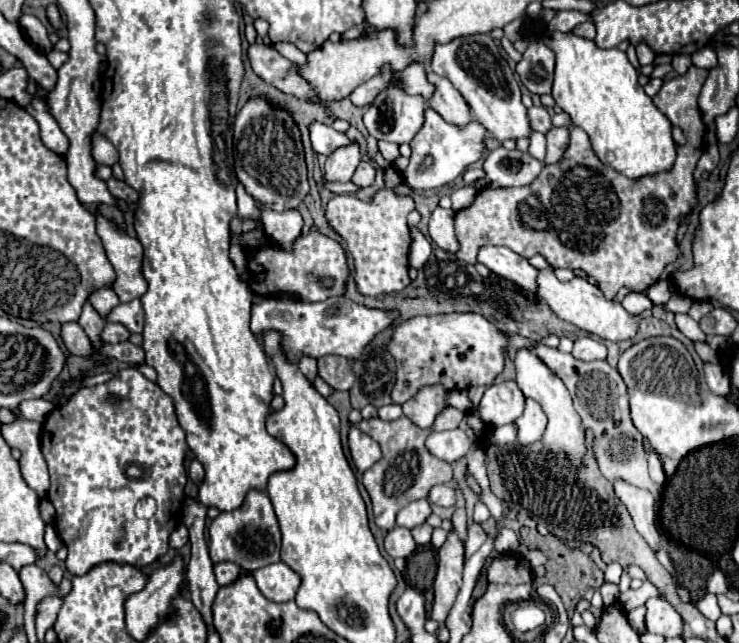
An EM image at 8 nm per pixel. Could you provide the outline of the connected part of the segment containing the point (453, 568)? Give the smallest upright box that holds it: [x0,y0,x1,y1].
[430,531,462,625]

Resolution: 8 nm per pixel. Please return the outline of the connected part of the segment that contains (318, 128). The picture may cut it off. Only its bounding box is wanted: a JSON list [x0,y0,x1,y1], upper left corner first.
[308,123,350,155]

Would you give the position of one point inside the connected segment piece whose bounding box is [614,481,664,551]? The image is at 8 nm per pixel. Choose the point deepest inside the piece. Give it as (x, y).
(642, 507)

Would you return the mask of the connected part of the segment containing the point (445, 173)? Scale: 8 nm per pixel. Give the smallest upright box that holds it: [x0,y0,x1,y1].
[404,107,488,191]

